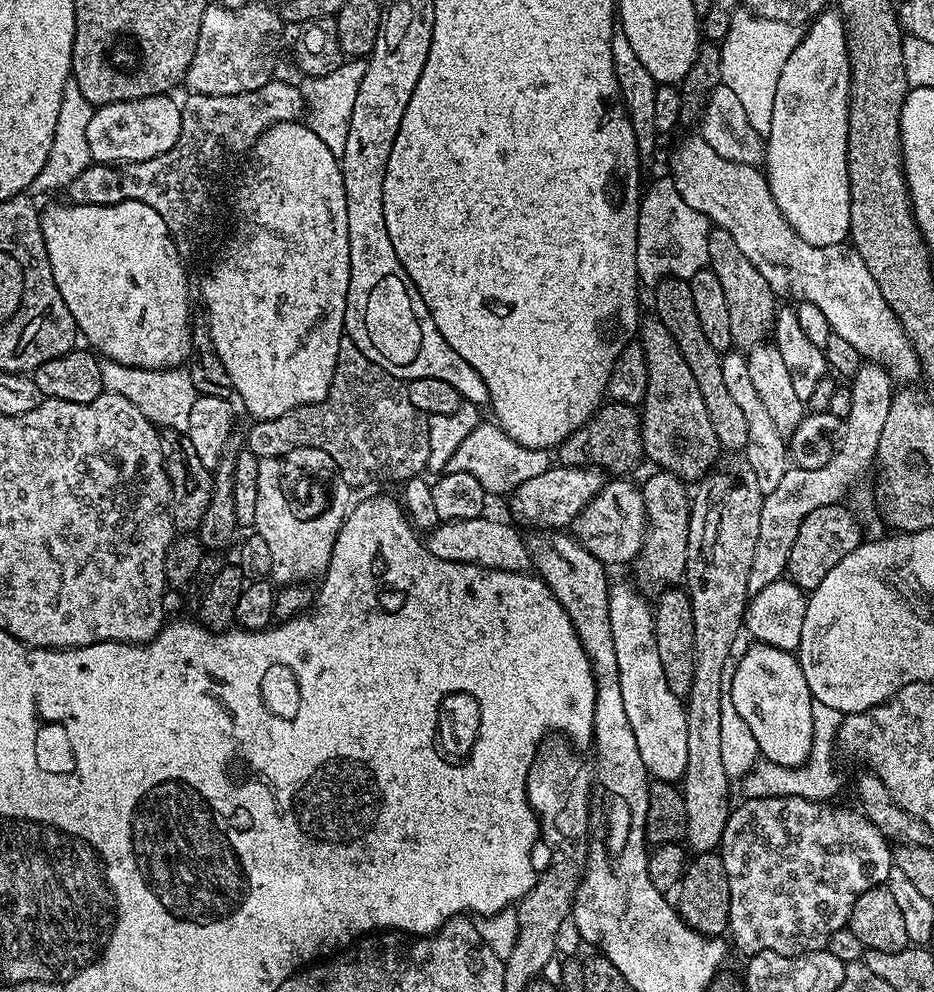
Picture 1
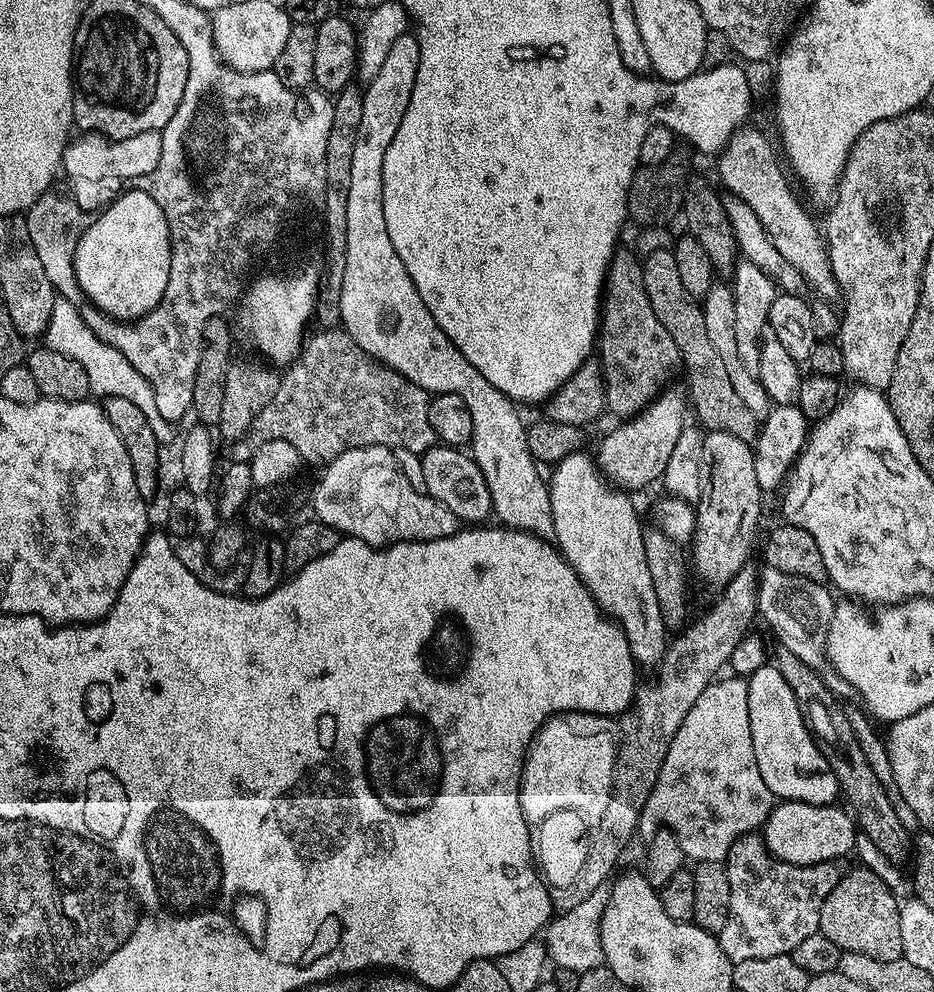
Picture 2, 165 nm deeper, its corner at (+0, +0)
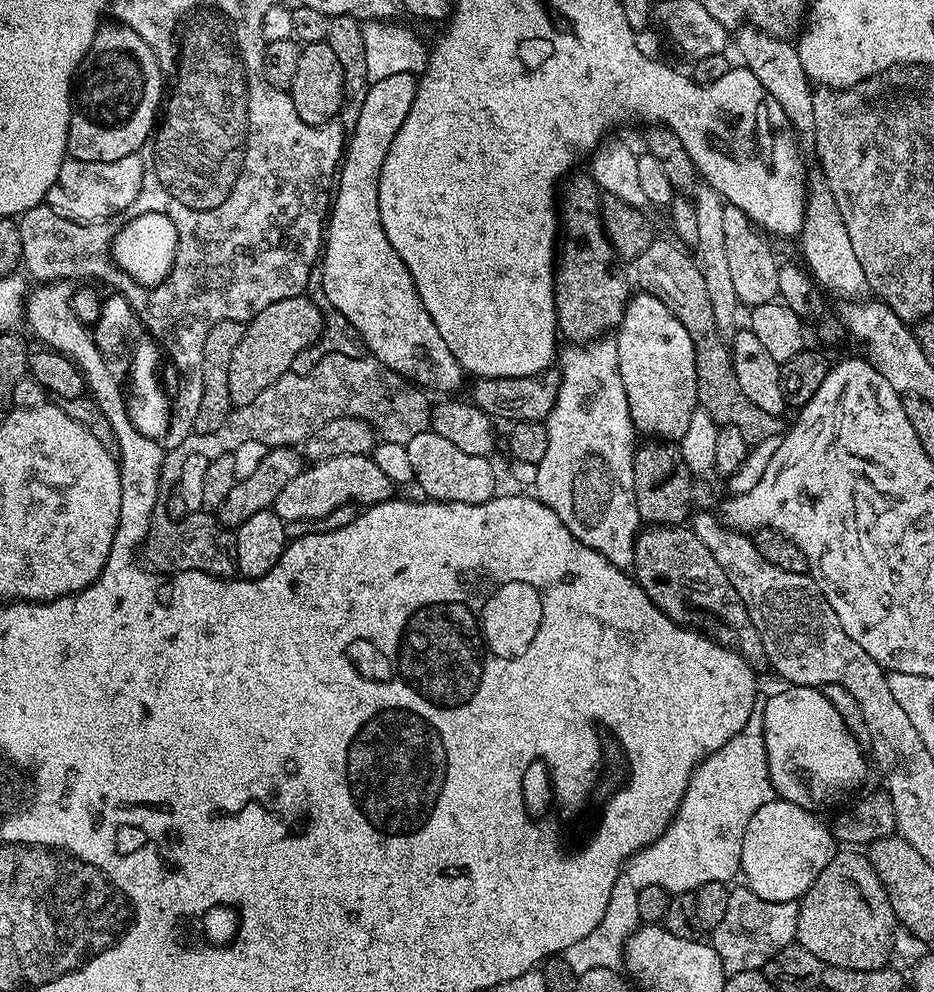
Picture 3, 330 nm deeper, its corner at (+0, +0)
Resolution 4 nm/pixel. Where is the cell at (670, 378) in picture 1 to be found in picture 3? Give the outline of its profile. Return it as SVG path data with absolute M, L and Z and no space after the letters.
M573 171L562 188L562 243L558 248L556 268L556 327L559 335L563 339L565 336L572 344L587 344L619 329L630 299L628 280L620 273L621 265L604 229L604 219L600 213L602 190L587 171L580 171Z

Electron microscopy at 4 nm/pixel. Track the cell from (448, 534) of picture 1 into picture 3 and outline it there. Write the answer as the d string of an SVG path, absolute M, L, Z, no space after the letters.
M371 455L335 456L321 464L305 467L297 476L286 482L282 494L278 494L274 510L286 522L290 520L322 519L343 504L371 506L394 496L394 485L373 462Z

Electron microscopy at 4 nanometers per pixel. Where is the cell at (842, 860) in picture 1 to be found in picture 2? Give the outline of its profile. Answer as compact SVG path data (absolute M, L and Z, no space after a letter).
M763 835L739 836L728 851L726 867L730 878L730 918L718 933L726 958L733 962L789 955L805 938L820 931L822 902L838 886L840 864L794 865L773 856Z

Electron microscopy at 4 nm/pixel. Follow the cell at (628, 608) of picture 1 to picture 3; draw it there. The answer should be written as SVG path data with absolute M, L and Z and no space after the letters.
M597 338L587 344L572 344L565 352L563 349L558 356L558 379L560 385L556 391L556 401L546 421L550 442L546 446L542 462L537 464L535 495L543 504L550 506L558 518L562 518L566 530L570 530L578 542L598 550L598 554L602 554L602 558L614 566L631 569L636 533L642 528L634 498L632 461L638 433L632 426L626 386L622 386L615 339Z

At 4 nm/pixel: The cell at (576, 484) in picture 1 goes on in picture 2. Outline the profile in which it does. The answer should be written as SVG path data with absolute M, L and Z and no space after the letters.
M664 390L657 395L656 399L652 401L650 407L641 412L639 416L634 416L628 419L625 419L623 422L617 423L620 424L616 429L613 430L609 436L604 436L600 440L600 456L598 455L599 463L602 465L603 471L606 473L609 480L616 485L617 488L621 490L633 490L632 488L648 488L652 483L659 481L664 475L666 470L666 462L670 462L670 454L674 451L674 446L678 443L678 438L682 434L682 430L686 427L686 420L684 420L684 404L686 408L686 400L683 395L679 396L676 392L668 392L669 390Z

